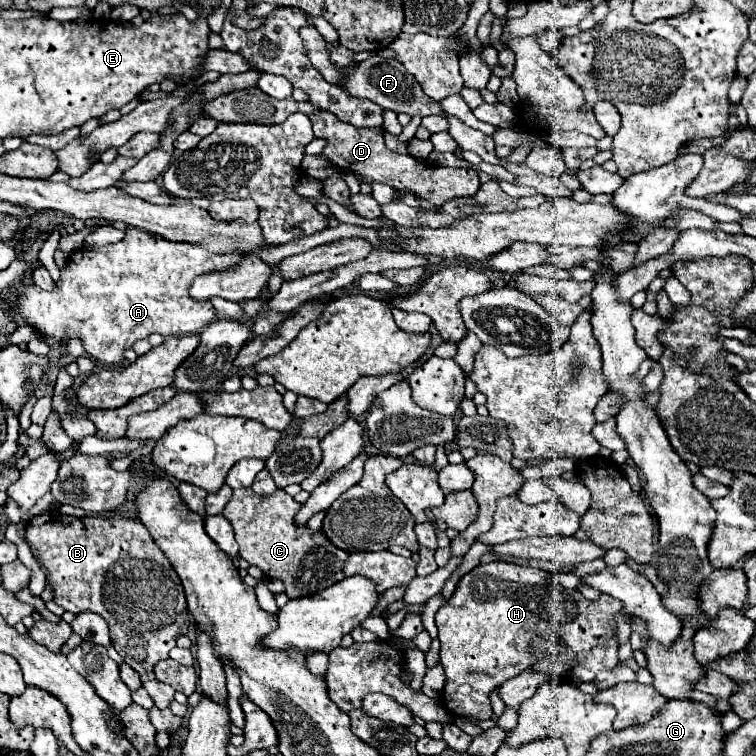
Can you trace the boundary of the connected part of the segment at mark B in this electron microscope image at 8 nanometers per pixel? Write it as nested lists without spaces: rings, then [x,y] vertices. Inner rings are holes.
[[[45,511],[25,525],[25,537],[29,547],[41,561],[43,569],[47,571],[47,585],[53,589],[55,595],[53,601],[63,609],[73,611],[75,615],[87,611],[101,615],[109,625],[111,643],[117,653],[125,659],[127,665],[131,665],[139,673],[141,685],[155,701],[155,707],[167,709],[173,701],[175,691],[153,677],[153,665],[169,655],[179,635],[187,633],[189,611],[177,573],[173,571],[161,549],[153,545],[147,529],[137,519],[125,517],[121,513],[115,513],[113,517],[87,515],[83,519],[75,519],[61,515],[59,511]]]

